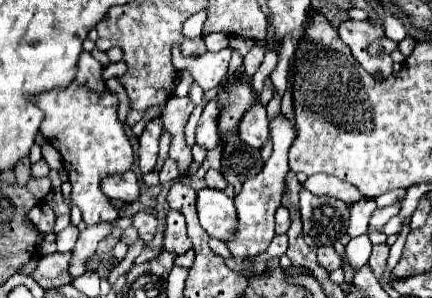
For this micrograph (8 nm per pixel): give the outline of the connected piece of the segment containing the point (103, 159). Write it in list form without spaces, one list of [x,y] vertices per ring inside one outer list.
[[[82,52],[76,80],[72,80],[68,88],[42,92],[40,98],[32,98],[32,102],[44,112],[40,132],[62,154],[68,180],[72,184],[72,200],[82,210],[82,218],[88,226],[100,220],[118,218],[118,210],[102,192],[102,178],[124,174],[134,164],[132,144],[126,136],[124,124],[118,120],[118,96],[104,90],[102,68],[104,66],[94,60],[90,52]]]

